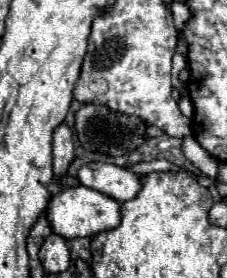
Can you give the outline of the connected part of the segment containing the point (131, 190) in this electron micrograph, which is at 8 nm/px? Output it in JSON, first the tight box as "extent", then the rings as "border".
{"extent":[78,163,140,203],"border":[[[92,163],[92,167],[80,167],[78,181],[80,185],[100,191],[120,203],[134,199],[140,189],[140,175],[110,163]]]}

